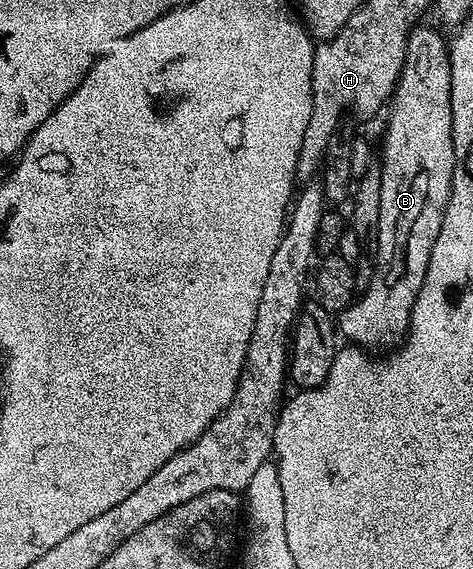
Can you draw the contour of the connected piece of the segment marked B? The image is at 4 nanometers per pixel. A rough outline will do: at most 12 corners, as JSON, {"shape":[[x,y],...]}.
{"shape":[[413,26],[386,107],[372,279],[338,315],[408,334],[457,174],[450,47]]}

